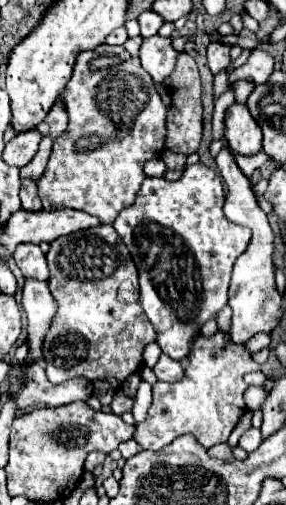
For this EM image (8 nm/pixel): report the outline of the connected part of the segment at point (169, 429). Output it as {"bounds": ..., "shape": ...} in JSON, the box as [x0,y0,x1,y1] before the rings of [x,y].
{"bounds":[134,329,258,451],"shape":[[[218,329],[212,337],[198,335],[186,359],[188,367],[178,383],[154,385],[154,401],[148,417],[144,423],[136,423],[134,431],[134,439],[142,449],[158,451],[184,433],[194,435],[206,449],[210,449],[228,441],[232,429],[246,411],[242,395],[248,385],[244,383],[244,375],[258,371],[258,365],[252,361],[252,355],[244,345],[228,343],[224,331]]]}

